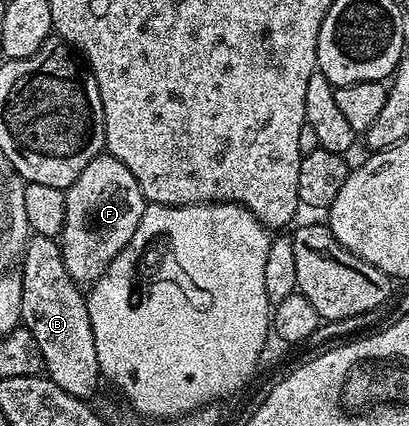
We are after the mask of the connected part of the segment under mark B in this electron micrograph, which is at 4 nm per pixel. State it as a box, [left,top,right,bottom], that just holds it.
[19,235,103,401]

